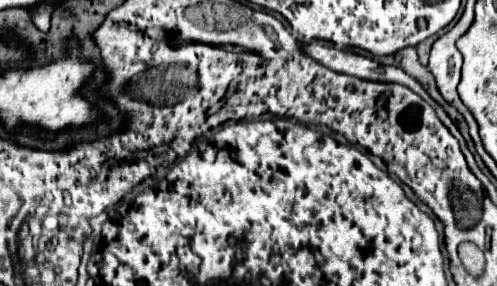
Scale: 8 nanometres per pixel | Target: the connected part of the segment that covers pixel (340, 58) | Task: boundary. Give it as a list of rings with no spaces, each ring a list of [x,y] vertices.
[[[308,44],[308,46],[304,46],[304,52],[310,54],[312,58],[316,58],[320,64],[328,66],[334,72],[350,74],[350,76],[356,76],[356,78],[362,78],[362,80],[396,82],[396,84],[410,88],[412,92],[422,96],[436,110],[436,116],[440,118],[440,122],[444,126],[450,128],[450,132],[458,134],[458,128],[448,118],[444,108],[428,96],[428,92],[420,86],[420,82],[416,82],[416,78],[404,74],[404,70],[398,68],[398,66],[384,66],[384,64],[378,64],[376,60],[372,60],[372,58],[360,56],[360,54],[354,54],[354,52],[348,52],[348,50],[336,50],[336,48],[330,48],[330,46],[320,46],[320,44]]]

